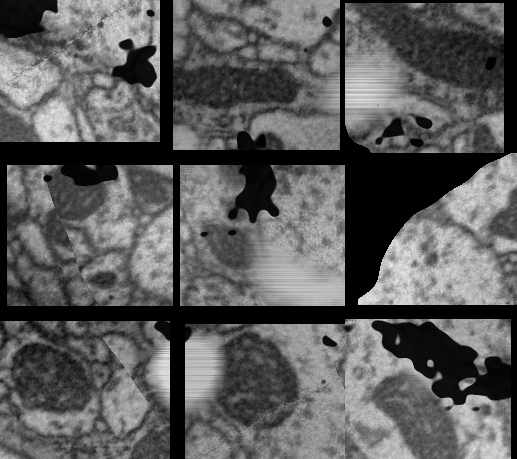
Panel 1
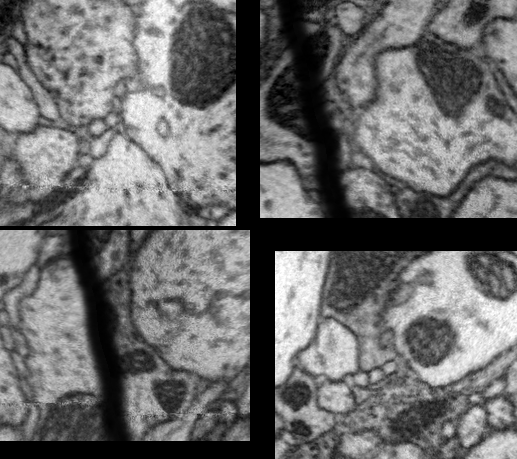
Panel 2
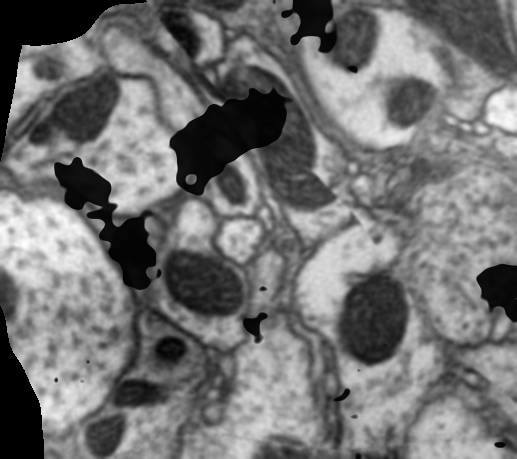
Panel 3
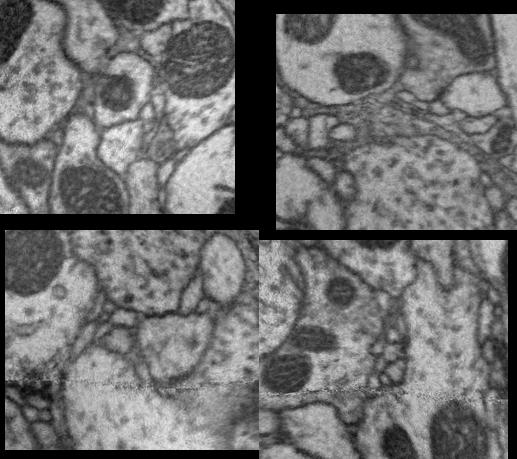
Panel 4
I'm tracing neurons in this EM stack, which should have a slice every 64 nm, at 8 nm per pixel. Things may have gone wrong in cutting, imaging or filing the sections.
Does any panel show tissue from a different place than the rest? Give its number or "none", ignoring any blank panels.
none

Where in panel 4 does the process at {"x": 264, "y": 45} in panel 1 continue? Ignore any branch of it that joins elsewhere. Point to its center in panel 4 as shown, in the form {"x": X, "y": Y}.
{"x": 297, "y": 127}

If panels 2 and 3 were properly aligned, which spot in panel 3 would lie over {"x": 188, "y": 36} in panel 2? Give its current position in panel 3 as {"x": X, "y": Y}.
{"x": 390, "y": 294}

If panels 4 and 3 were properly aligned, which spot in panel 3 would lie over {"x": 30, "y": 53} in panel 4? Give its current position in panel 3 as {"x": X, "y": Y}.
{"x": 121, "y": 130}

